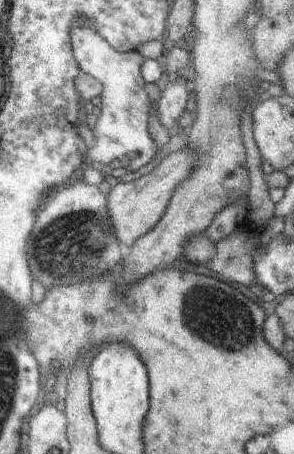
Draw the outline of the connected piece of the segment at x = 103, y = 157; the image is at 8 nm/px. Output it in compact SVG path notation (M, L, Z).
M79 16L72 21L70 40L80 71L92 75L102 85L101 114L97 118L91 118L95 121L92 128L96 137L95 145L91 149L83 147L84 155L105 170L109 163L120 161L122 167L129 172L137 171L148 164L157 152L157 146L150 138L147 129L152 101L147 83L141 76L144 57L135 50L120 52L111 47L109 42L97 32L94 23L85 16Z

